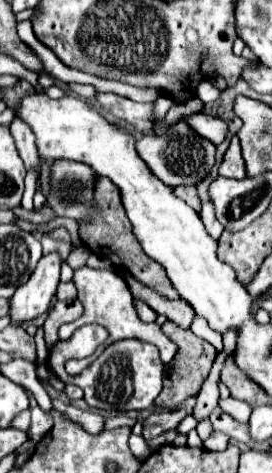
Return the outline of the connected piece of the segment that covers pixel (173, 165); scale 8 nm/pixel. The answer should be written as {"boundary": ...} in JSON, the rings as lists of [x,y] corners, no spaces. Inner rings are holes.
{"boundary":[[[177,123],[171,133],[165,135],[143,135],[137,141],[137,153],[151,169],[151,173],[161,179],[165,185],[195,185],[201,181],[215,163],[215,145],[199,135],[195,135],[187,125]]]}

